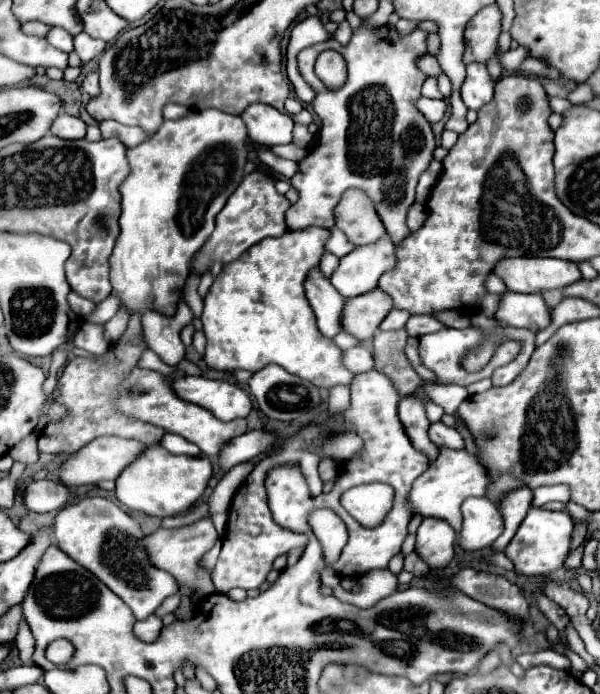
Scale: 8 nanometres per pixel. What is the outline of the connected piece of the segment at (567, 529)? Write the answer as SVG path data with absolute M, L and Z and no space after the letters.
M530 508L516 536L506 546L504 554L514 562L516 574L522 576L548 576L552 572L562 572L570 554L572 534L574 524L568 512L548 512L544 508Z

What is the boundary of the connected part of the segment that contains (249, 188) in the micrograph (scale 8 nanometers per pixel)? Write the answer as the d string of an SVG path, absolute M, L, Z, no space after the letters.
M254 170L252 174L246 174L240 182L240 188L228 198L228 204L220 210L220 216L216 216L216 228L208 242L196 252L194 256L194 270L202 274L208 270L214 262L230 264L236 258L240 258L250 246L258 244L266 236L282 236L287 230L285 212L290 208L290 202L278 194L274 188L274 178Z

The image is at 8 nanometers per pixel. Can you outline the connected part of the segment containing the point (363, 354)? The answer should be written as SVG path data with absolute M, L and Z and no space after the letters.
M354 346L350 350L342 352L342 360L344 366L352 372L352 374L360 374L360 372L368 372L374 368L374 360L372 354L364 348L364 346Z

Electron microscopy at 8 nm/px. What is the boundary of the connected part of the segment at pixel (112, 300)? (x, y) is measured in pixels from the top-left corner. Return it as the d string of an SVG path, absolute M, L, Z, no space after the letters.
M108 296L104 302L100 302L98 306L96 306L96 310L90 314L90 316L86 316L84 320L86 322L90 322L90 324L106 324L116 312L118 312L118 304L120 304L120 300L116 298L116 296Z

